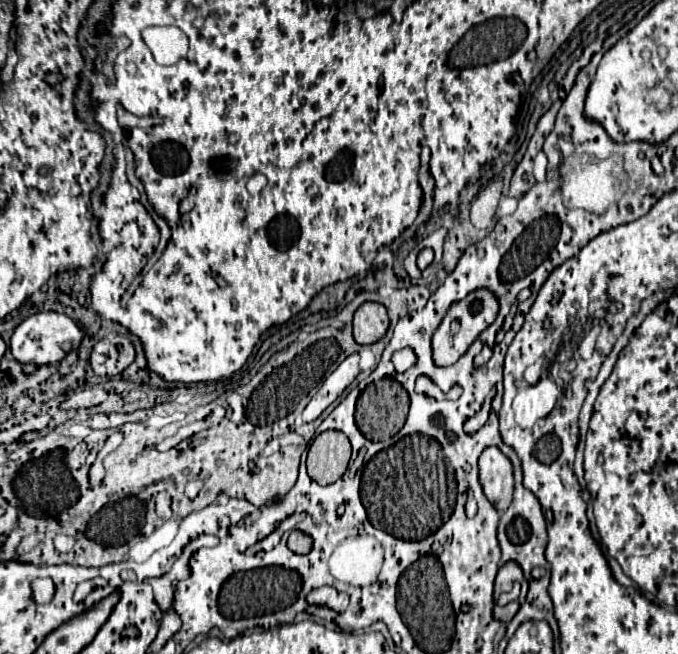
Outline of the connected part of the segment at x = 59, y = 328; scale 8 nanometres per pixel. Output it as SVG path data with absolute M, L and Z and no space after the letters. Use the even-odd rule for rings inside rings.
M41 311L28 316L24 322L20 322L16 326L16 330L12 334L10 350L12 350L14 358L22 364L34 364L36 366L54 364L54 362L60 362L70 350L76 350L82 342L82 336L84 334L82 334L80 326L72 318L68 318L66 314ZM40 336L44 340L40 340Z

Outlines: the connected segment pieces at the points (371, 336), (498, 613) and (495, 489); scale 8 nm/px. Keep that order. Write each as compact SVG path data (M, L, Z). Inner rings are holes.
M364 302L354 314L354 340L358 344L374 344L386 336L388 326L386 308L376 302Z
M518 600L512 602L512 604L508 604L508 606L504 606L504 608L496 606L494 608L494 618L500 620L500 622L510 622L514 618L514 614L518 612L518 608L520 608L520 602Z
M496 446L486 448L480 456L480 482L490 504L502 514L512 502L514 478L510 460Z

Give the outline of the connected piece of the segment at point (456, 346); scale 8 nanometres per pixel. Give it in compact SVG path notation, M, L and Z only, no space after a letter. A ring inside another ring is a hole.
M478 288L478 290L470 292L464 300L454 302L450 306L448 314L444 316L444 320L440 322L438 330L434 332L434 338L432 338L434 362L438 366L450 366L450 364L454 364L468 350L468 346L478 338L478 334L482 330L486 330L496 320L496 314L498 314L498 300L486 288Z

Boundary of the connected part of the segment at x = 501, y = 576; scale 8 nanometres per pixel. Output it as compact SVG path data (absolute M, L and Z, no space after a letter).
M506 562L504 566L500 566L496 582L494 582L494 596L498 598L502 592L510 592L514 582L520 582L526 588L526 580L522 576L522 570L516 562Z

